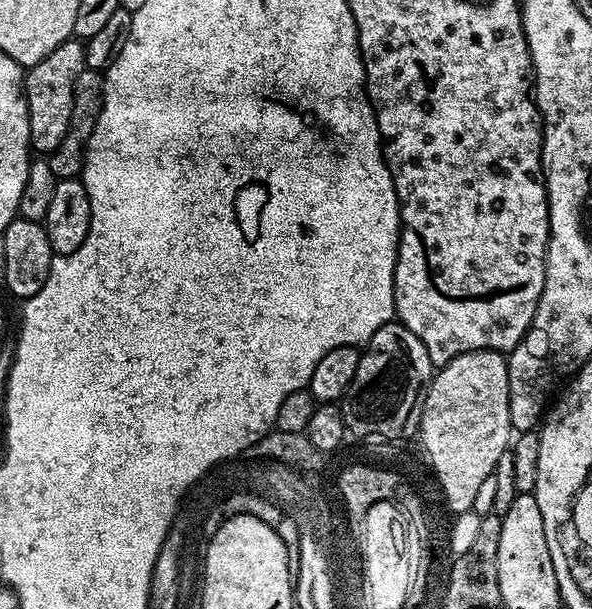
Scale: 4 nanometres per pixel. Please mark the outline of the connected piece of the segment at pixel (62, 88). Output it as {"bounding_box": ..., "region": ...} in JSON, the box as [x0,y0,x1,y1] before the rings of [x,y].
{"bounding_box":[25,40,85,156],"region":[[[68,40],[61,43],[45,60],[30,67],[25,74],[27,115],[31,140],[40,155],[49,156],[62,144],[69,132],[69,120],[73,108],[73,88],[77,88],[77,76],[85,68],[85,46],[82,41]]]}

